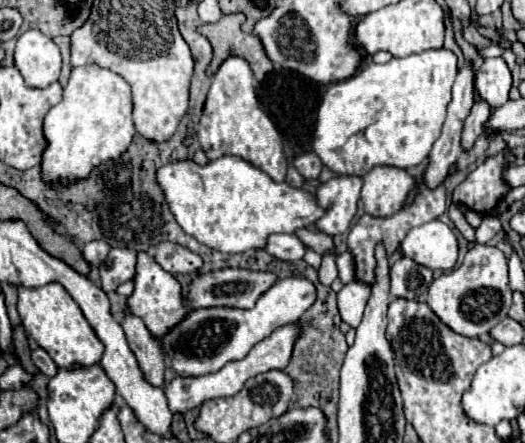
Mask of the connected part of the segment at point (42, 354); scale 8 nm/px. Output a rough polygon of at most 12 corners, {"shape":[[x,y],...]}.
{"shape":[[43,348],[31,354],[41,374],[57,374],[55,362]]}

